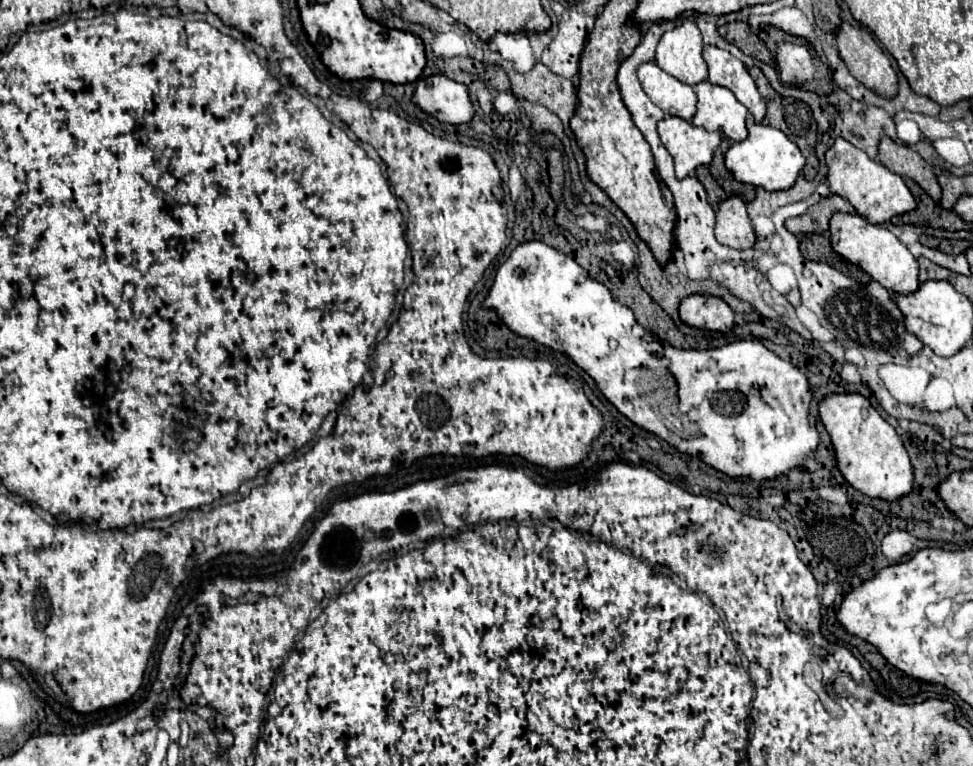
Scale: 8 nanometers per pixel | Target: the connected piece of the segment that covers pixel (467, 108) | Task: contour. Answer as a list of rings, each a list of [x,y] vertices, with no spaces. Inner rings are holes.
[[[432,75],[420,79],[414,103],[438,121],[460,125],[474,117],[474,105],[470,101],[468,85],[448,79],[446,75]]]

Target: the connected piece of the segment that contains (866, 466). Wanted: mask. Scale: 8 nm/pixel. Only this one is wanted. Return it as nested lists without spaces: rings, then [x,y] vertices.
[[[830,395],[820,403],[818,413],[832,437],[838,469],[854,489],[862,491],[868,497],[886,501],[896,501],[912,491],[914,469],[910,455],[896,429],[872,407],[872,403],[864,395]]]

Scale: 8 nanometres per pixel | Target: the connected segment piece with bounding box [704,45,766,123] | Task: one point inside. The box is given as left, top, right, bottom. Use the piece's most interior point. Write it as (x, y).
(726, 70)

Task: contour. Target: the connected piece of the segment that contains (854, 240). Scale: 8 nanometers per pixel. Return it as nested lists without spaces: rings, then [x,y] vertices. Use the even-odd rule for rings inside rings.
[[[836,213],[830,223],[830,235],[832,235],[832,249],[846,257],[850,263],[862,267],[872,279],[876,279],[882,287],[894,293],[914,293],[920,285],[918,281],[918,261],[914,255],[898,241],[896,235],[892,235],[886,227],[872,225],[858,213]]]

